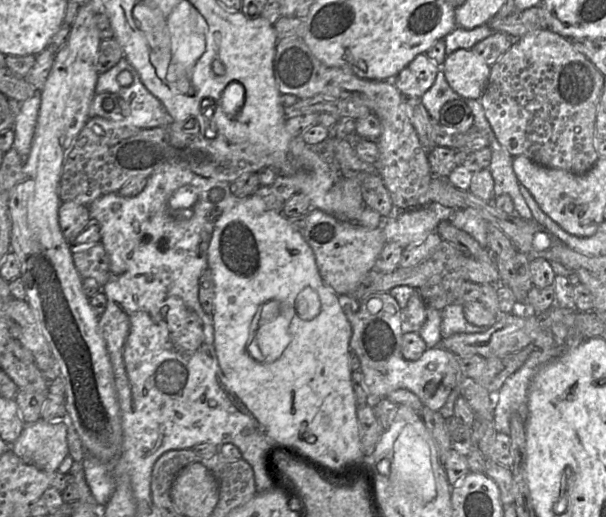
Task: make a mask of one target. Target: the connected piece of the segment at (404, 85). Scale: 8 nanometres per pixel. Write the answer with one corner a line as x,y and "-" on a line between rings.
420,53
396,75
393,83
405,97
421,98
435,82
437,64
426,53

